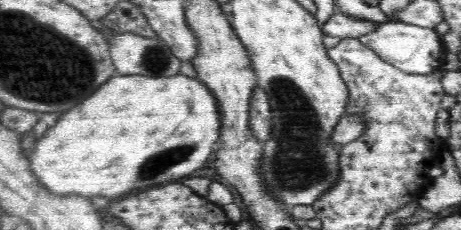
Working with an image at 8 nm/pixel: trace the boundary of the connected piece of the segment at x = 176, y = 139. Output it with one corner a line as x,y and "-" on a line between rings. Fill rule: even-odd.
177,73
175,76
166,77
115,74
109,79
109,82
105,82
105,84
103,84
97,92
93,92
87,100
83,100
79,106
75,106
75,108
69,110
65,116
61,116
59,122
37,142
37,148
35,148
35,152
31,154
31,160
29,160
29,162
31,162
31,168
29,169
33,171
33,175
39,178
41,185
51,190
51,192
55,192
55,194
79,194
89,196
89,199
93,196
105,196
105,198
109,198
113,201
126,197
129,194
145,192
148,188
163,185
177,179
181,180
181,178
187,178
189,174
193,174
195,170
199,170
199,168
211,158
213,144
219,140
221,128
221,113
219,113
217,99
215,99
215,95
211,93
209,88
207,88
198,77
191,78
180,73

